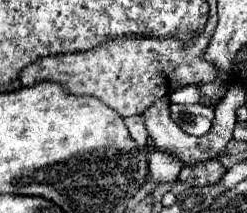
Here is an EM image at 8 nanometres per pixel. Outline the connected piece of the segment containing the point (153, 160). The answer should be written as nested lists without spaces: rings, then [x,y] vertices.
[[[141,145],[141,149],[147,155],[147,165],[149,165],[149,173],[147,173],[147,183],[159,187],[163,183],[173,183],[177,181],[177,175],[183,167],[181,159],[177,159],[175,155],[169,155],[165,151],[159,149],[151,149],[149,145]]]

